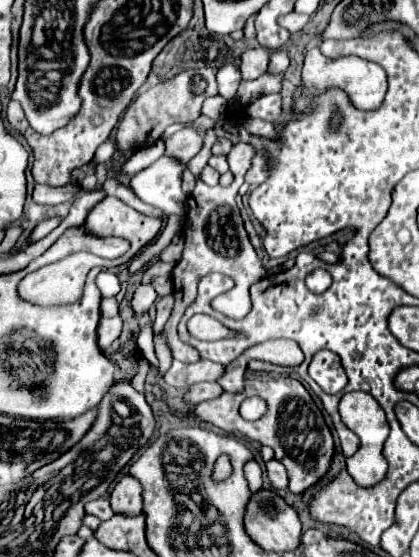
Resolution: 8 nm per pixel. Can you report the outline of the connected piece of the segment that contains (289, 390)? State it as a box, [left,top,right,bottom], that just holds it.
[196,376,334,494]

